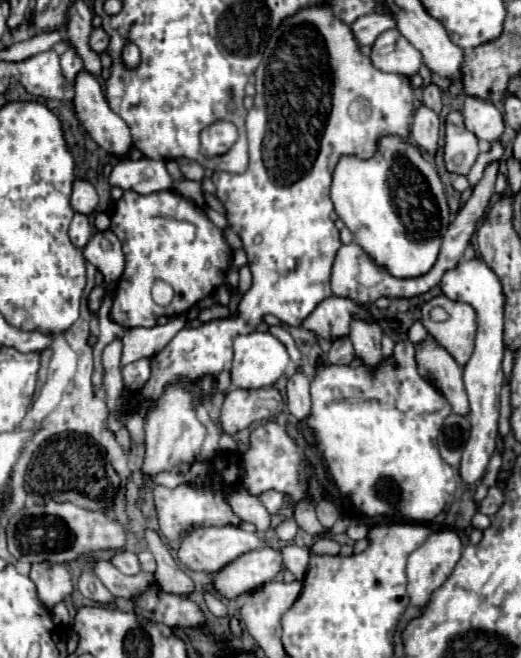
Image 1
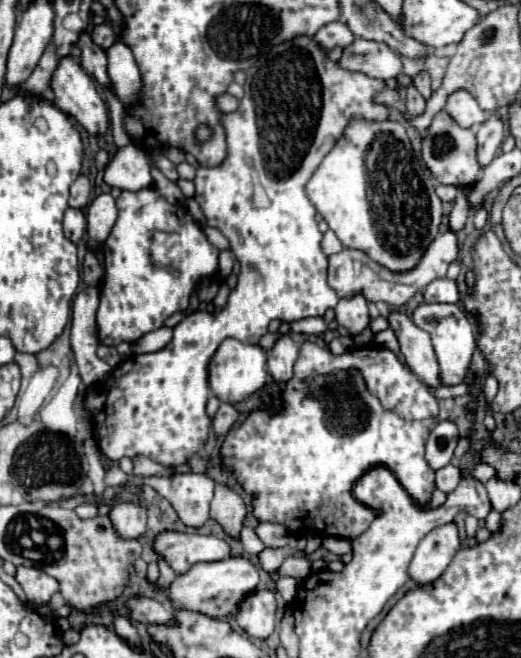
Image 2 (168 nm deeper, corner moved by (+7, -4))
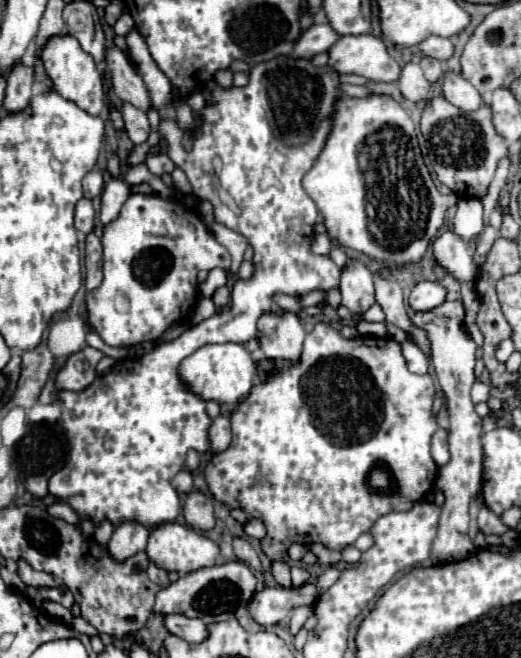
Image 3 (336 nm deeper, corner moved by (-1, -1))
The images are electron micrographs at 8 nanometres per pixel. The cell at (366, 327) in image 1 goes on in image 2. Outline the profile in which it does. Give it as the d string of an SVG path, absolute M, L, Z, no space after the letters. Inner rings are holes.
M353 296L349 300L339 300L335 306L337 322L351 334L357 336L365 328L369 328L369 310L367 310L367 300L363 296Z

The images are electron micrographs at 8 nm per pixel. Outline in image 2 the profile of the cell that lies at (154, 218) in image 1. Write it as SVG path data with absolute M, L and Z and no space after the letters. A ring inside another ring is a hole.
M145 188L139 192L121 192L117 198L119 216L117 222L105 242L105 282L101 288L101 304L99 304L99 340L107 346L117 346L119 342L135 342L143 334L157 330L163 326L163 322L183 310L181 298L189 296L197 282L213 276L217 272L217 258L219 250L207 240L203 230L195 224L189 212L185 212L177 204L169 204L155 188ZM169 266L175 266L181 270L179 278L173 278L167 270Z

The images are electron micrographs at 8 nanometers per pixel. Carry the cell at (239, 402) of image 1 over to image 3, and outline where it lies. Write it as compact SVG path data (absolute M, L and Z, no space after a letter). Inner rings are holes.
M215 417L209 427L209 451L221 453L231 443L231 423L227 417Z

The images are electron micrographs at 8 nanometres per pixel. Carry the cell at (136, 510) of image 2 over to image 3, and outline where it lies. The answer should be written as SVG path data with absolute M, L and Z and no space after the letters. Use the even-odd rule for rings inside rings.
M123 523L115 527L111 541L107 543L109 555L115 561L125 561L125 557L133 557L133 553L145 551L149 531L139 523Z

